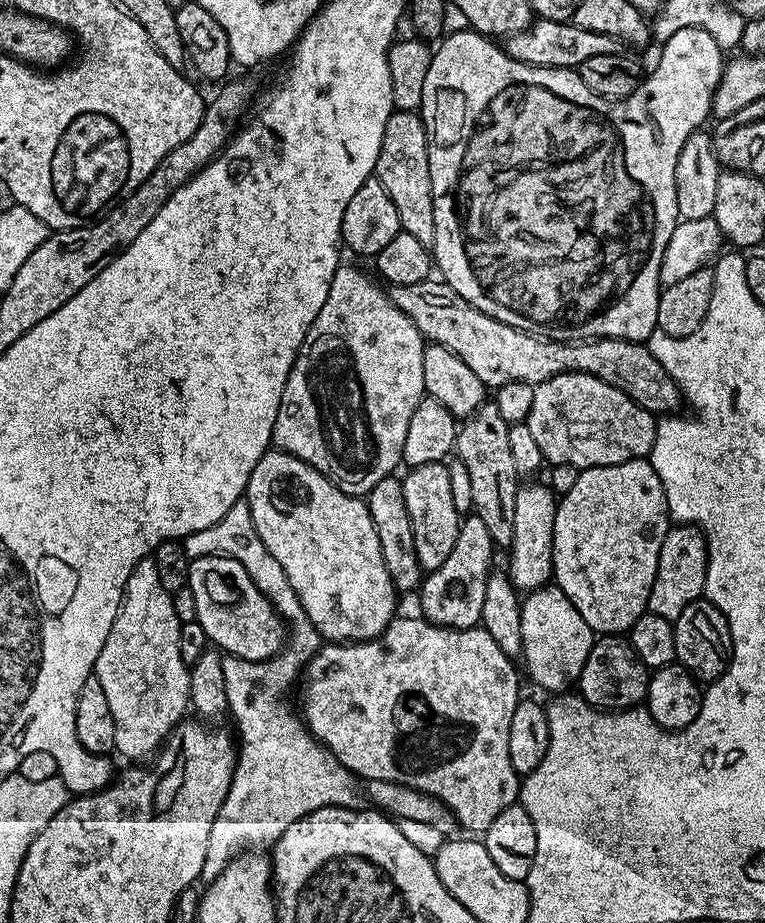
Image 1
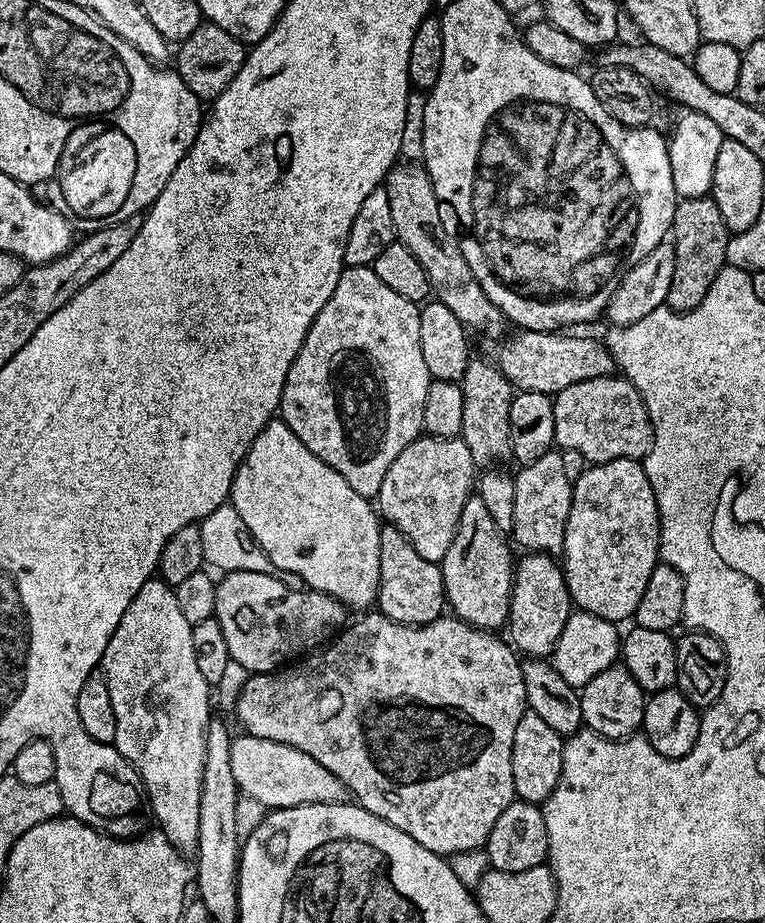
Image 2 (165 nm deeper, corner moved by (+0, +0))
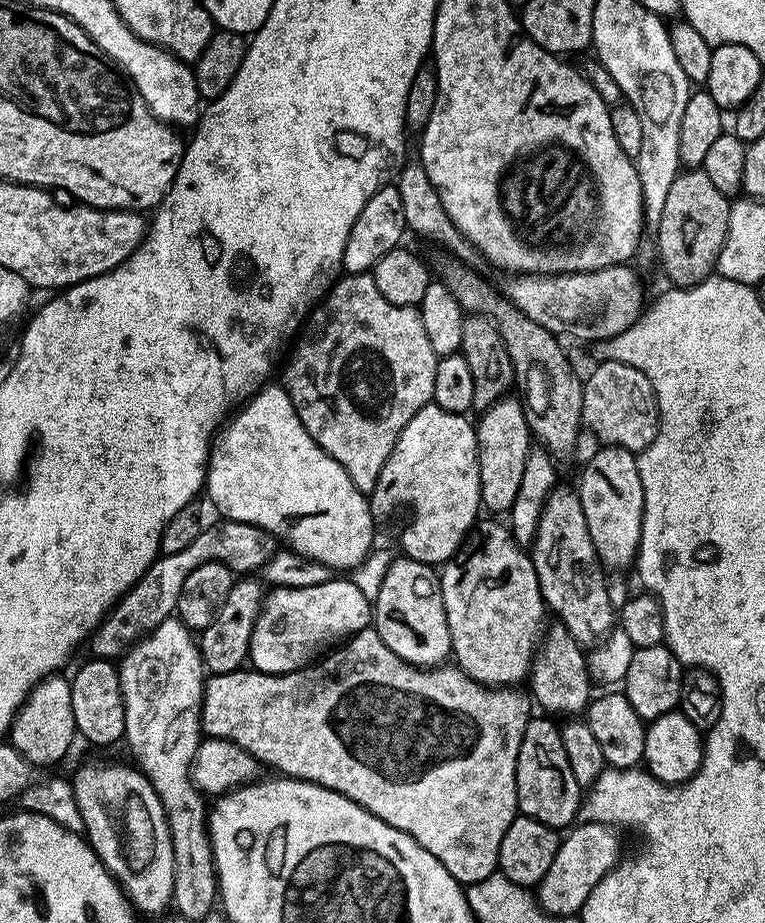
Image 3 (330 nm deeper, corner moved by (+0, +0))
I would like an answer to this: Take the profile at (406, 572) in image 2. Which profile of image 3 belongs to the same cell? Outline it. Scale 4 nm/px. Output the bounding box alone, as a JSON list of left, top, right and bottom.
[374,555,452,668]

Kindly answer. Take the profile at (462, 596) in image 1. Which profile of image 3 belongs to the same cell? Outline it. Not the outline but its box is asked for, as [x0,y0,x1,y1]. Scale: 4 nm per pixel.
[474,398,530,514]

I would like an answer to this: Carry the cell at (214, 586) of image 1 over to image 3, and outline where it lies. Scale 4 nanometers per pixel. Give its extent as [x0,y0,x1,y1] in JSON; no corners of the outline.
[248,578,374,674]

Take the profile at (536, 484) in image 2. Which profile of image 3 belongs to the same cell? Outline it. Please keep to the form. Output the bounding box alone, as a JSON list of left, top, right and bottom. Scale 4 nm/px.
[530,486,618,646]

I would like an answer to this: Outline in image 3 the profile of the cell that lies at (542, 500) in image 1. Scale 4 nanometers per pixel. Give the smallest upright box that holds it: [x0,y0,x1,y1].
[526,622,594,718]

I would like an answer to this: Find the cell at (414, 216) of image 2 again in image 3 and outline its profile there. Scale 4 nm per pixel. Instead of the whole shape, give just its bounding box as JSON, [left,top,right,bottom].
[442,264,584,462]

